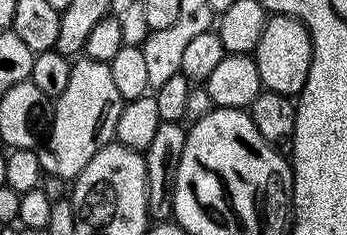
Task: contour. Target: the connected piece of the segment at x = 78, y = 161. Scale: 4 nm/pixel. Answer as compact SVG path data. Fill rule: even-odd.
M87 56L77 57L72 62L66 92L62 92L62 96L54 102L52 129L46 139L52 158L43 159L43 173L75 180L94 155L115 139L118 116L124 104L124 98L118 96L118 87L114 84L108 63Z

